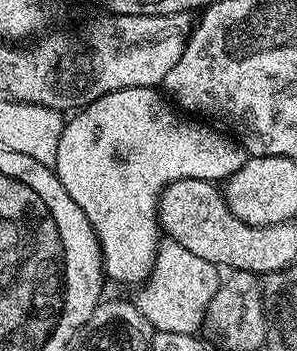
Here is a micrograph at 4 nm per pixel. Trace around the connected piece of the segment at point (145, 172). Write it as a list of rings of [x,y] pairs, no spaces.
[[[151,86],[122,88],[110,92],[75,111],[65,121],[62,140],[58,140],[58,160],[54,169],[62,188],[70,192],[70,200],[74,200],[74,204],[78,204],[82,212],[86,212],[86,220],[90,220],[96,239],[100,241],[104,273],[111,281],[113,278],[114,281],[121,282],[124,286],[134,286],[133,288],[147,283],[157,250],[162,243],[158,217],[160,196],[164,189],[174,184],[174,180],[201,178],[207,182],[219,183],[238,172],[238,168],[242,168],[242,164],[250,157],[235,137],[211,128],[216,129],[177,112],[166,101],[165,95]]]

